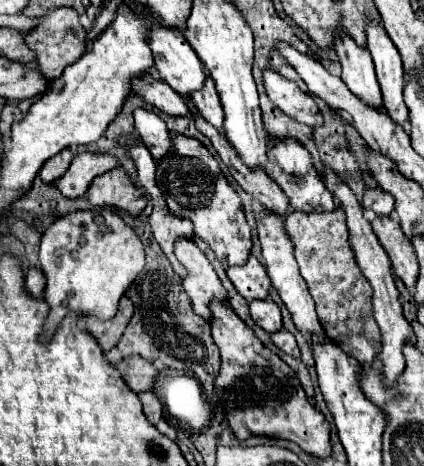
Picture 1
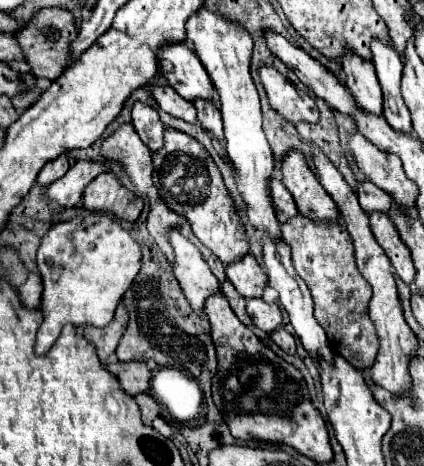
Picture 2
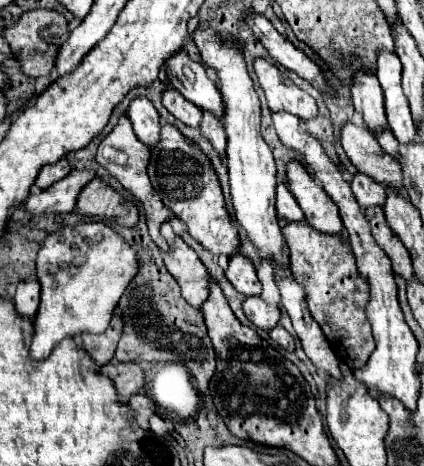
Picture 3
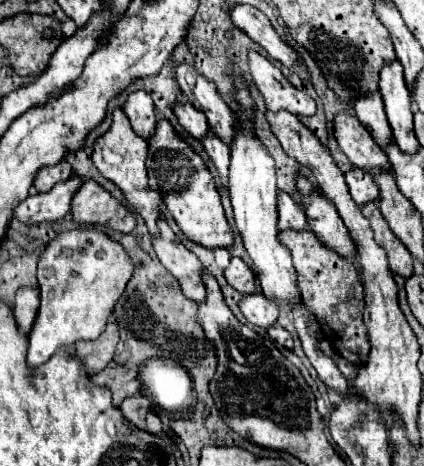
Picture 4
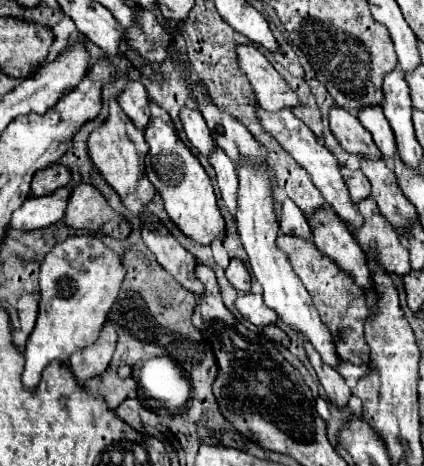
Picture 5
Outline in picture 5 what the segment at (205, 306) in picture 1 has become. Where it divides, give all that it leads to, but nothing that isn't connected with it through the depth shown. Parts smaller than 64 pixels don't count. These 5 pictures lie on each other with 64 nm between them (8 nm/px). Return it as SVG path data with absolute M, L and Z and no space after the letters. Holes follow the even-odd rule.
M160 224L160 230L157 232L142 226L142 238L166 272L170 272L192 294L196 296L204 294L204 286L198 282L194 274L196 258L182 248L182 244L164 225Z

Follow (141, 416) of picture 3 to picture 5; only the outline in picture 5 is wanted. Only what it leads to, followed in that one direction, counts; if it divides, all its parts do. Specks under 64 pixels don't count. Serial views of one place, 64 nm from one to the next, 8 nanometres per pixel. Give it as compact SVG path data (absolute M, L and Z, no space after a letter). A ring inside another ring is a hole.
M128 398L128 400L124 400L124 402L118 406L116 414L118 414L118 416L120 416L120 418L126 422L126 424L130 424L132 428L142 430L140 408L142 408L142 402L140 402L138 398Z

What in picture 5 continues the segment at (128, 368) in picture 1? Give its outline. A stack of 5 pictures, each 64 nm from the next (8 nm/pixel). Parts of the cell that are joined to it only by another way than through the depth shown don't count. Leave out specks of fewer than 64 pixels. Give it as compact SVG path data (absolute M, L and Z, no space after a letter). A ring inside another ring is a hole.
M108 368L108 370L104 370L102 374L90 378L90 380L86 382L86 388L88 388L88 392L92 392L92 394L104 396L106 402L108 402L108 408L116 410L116 408L120 406L120 402L126 400L126 398L138 388L138 384L136 384L136 380L134 380L132 376L120 378L120 376L116 374L116 370Z

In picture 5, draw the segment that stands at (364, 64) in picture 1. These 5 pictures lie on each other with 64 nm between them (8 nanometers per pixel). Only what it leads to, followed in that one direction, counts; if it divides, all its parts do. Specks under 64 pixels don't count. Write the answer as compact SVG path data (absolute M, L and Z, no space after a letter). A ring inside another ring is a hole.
M362 108L358 114L362 126L372 134L376 146L382 152L382 158L394 158L396 156L396 140L394 132L382 112L382 108Z

